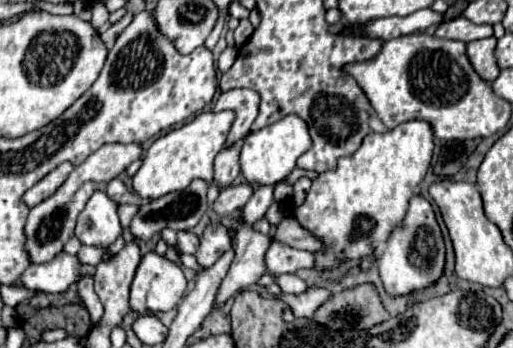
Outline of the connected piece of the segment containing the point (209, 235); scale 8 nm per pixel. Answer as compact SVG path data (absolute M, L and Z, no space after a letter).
M209 223L203 231L201 237L201 245L195 253L199 265L203 267L211 267L225 251L229 251L233 245L233 237L229 233L227 227L223 227L221 223Z

